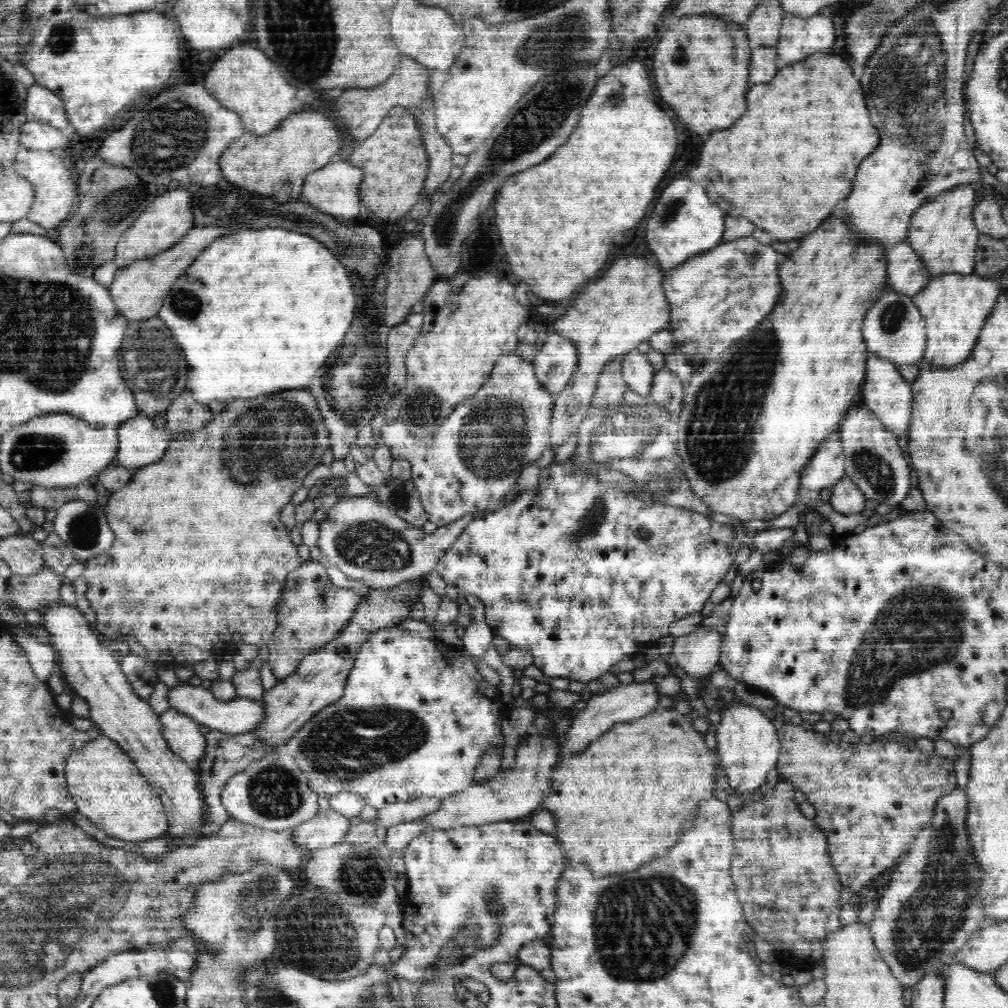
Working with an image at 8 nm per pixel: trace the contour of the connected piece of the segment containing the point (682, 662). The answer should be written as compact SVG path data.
M699 625L692 633L675 638L671 654L688 675L704 678L718 669L722 639L718 630L705 630Z

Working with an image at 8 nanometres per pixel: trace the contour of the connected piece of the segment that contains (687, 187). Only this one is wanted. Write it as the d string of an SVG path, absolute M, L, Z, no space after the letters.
M690 178L672 180L660 194L646 226L646 242L667 275L692 257L724 242L724 214L710 202L704 188Z

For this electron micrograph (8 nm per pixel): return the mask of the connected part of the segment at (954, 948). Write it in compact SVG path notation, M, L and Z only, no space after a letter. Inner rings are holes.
M958 786L937 800L928 826L920 830L911 844L911 850L897 863L898 868L891 874L876 918L869 924L877 952L904 988L911 987L918 978L933 972L942 965L944 958L956 954L975 932L985 927L984 899L980 896L980 878L984 871L980 869L970 845L966 816L967 790Z

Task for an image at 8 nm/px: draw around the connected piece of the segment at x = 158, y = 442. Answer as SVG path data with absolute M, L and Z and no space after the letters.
M139 415L121 423L118 426L118 433L119 450L114 460L116 464L124 468L134 469L159 461L162 458L162 454L166 452L170 440L178 436L177 433L170 431L168 427L165 431L158 429L154 426L153 419Z

